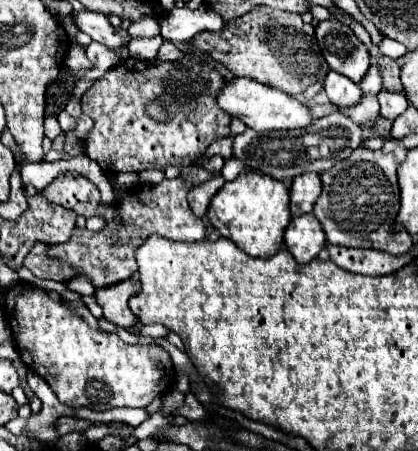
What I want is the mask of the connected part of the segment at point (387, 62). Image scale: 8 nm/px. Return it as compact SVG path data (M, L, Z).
M378 56L378 64L382 68L384 90L402 90L402 84L400 84L400 68L398 68L396 60L386 58L386 56Z

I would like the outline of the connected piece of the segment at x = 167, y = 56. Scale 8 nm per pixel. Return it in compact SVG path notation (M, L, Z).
M164 42L158 50L158 60L162 62L178 62L180 58L184 58L184 52L178 50L172 42Z

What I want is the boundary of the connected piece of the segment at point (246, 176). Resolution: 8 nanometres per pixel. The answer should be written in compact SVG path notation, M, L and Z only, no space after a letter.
M244 170L236 180L226 182L208 206L210 224L240 250L254 258L270 258L282 248L282 236L290 222L290 194L288 188L268 174Z

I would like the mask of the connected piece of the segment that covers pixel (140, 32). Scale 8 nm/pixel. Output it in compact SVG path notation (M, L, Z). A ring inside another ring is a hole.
M144 18L144 22L136 22L130 26L132 38L154 38L160 34L160 24L156 18Z

